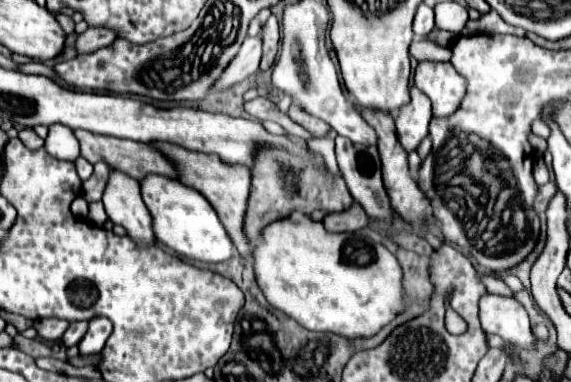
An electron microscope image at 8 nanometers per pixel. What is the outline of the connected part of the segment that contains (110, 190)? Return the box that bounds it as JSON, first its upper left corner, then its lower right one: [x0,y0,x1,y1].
[103,168,155,244]

